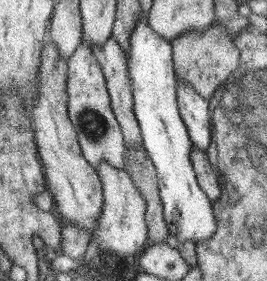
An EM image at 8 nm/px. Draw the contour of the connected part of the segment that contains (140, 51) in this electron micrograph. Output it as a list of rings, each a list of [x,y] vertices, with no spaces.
[[[147,16],[142,17],[129,38],[128,72],[132,81],[134,114],[136,115],[142,146],[147,150],[157,172],[157,187],[164,207],[168,231],[180,243],[208,240],[216,227],[212,202],[199,187],[190,155],[193,143],[185,122],[181,119],[176,94],[176,73],[172,60],[172,43],[150,28]]]

